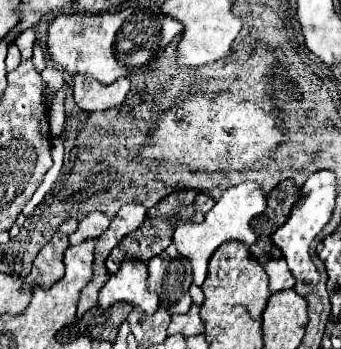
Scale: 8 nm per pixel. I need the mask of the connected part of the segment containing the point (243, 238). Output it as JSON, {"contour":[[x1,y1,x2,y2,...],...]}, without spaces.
{"contour":[[245,181,235,187,229,187,221,199,215,203,215,207,205,215,203,223,179,223,173,233,173,245,177,247,179,255,189,259,193,265,193,283,197,287,203,285,205,275,207,275,207,263,211,255,217,251,219,245,227,241,241,241,243,245,253,245,257,241,257,235,251,229,251,219,261,215,267,207,265,195,261,187,255,181]]}

